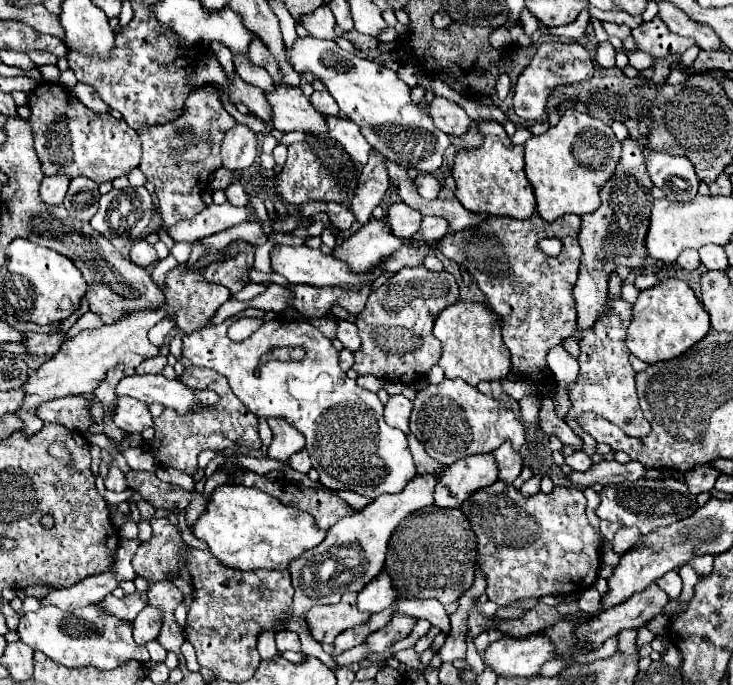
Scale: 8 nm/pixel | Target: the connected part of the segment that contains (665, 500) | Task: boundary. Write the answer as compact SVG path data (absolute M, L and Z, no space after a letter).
M642 478L636 482L620 482L620 484L604 486L600 492L600 504L594 512L600 520L618 522L624 526L636 526L640 532L650 534L654 528L684 520L692 516L696 510L698 510L696 494L690 494L682 482L674 478L664 478L664 480Z

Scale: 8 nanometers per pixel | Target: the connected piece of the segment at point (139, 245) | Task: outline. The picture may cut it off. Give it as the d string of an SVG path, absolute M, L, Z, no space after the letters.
M146 240L134 242L132 248L130 248L130 256L128 256L128 258L130 258L136 266L142 266L142 268L146 268L146 266L150 266L152 262L158 260L154 246L150 246Z

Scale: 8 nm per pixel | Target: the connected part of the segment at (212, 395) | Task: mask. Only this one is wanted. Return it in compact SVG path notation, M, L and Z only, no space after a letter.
M146 374L146 376L124 376L118 386L116 386L116 396L132 396L138 400L144 400L146 404L162 404L164 408L174 408L178 414L182 412L190 412L194 410L194 406L212 406L218 400L216 392L210 390L194 390L194 388L186 388L180 380L168 380L162 374Z

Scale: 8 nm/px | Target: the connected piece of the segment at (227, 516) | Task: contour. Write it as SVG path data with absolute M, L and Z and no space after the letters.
M224 484L210 494L206 510L194 524L192 534L208 544L208 550L220 564L236 570L286 570L302 550L316 548L326 538L326 532L316 528L314 518L306 516L306 512L298 512L286 504L282 506L280 500L262 490L240 484Z

